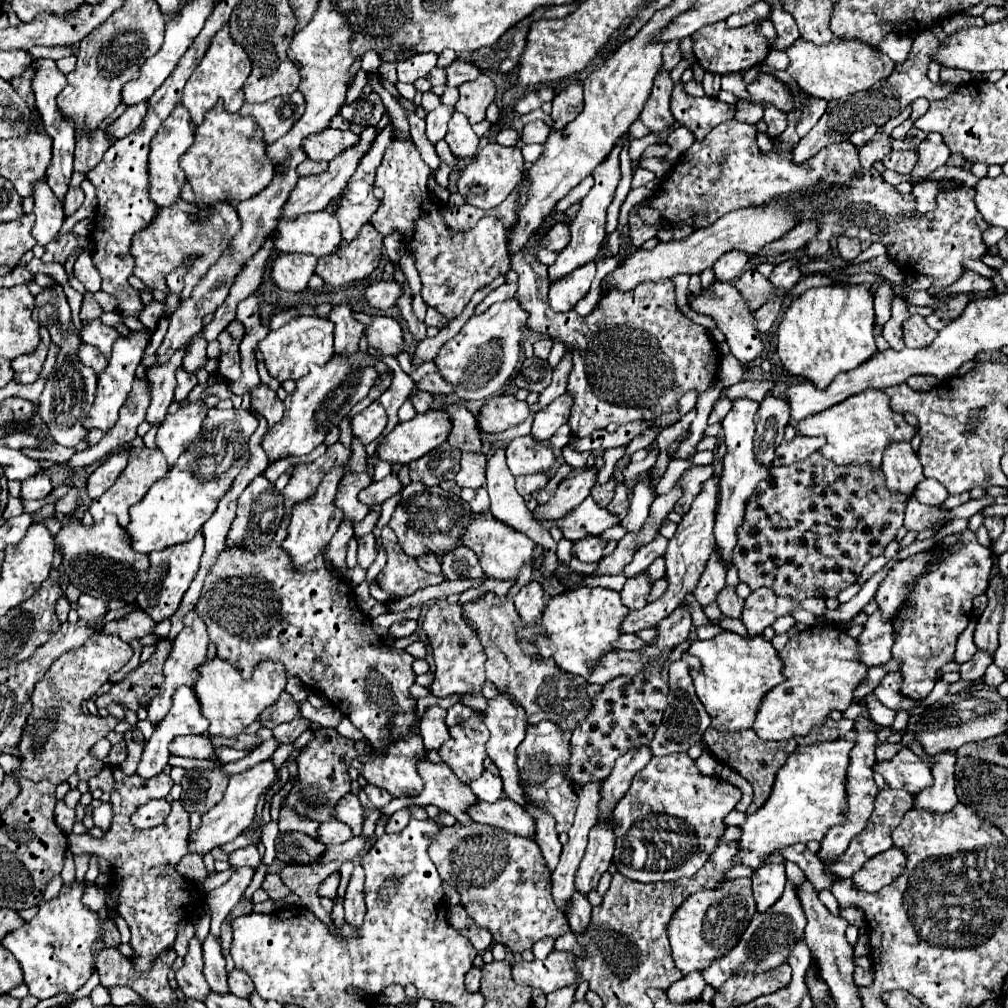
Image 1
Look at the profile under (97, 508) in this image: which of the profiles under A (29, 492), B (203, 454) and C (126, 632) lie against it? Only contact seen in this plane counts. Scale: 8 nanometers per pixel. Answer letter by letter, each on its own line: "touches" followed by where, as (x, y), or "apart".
A: apart
B: touches (143, 496)
C: apart

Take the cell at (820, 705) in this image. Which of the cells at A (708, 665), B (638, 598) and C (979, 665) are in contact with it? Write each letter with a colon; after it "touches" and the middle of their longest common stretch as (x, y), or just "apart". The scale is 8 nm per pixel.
A: touches (771, 689)
B: apart
C: apart

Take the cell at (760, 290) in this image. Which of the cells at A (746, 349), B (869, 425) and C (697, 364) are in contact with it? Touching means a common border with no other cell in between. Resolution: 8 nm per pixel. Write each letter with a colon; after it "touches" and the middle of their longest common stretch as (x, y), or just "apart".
A: touches (742, 297)
B: apart
C: apart

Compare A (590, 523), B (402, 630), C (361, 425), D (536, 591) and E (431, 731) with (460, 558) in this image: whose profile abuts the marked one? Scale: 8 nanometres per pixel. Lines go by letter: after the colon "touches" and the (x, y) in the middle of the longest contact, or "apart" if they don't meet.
A: apart
B: apart
C: apart
D: apart
E: apart

